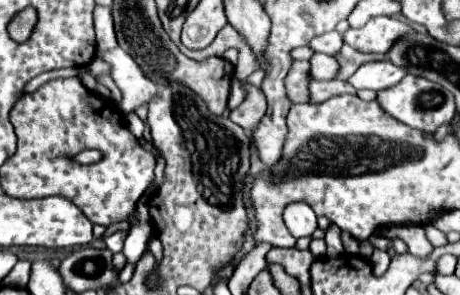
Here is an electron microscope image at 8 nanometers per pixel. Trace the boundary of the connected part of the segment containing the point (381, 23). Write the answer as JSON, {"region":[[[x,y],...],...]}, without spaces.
{"region":[[[376,17],[370,19],[360,29],[348,29],[342,37],[344,43],[356,47],[358,51],[388,53],[388,47],[392,47],[392,43],[400,39],[400,35],[406,35],[408,31],[414,29],[396,17]]]}

